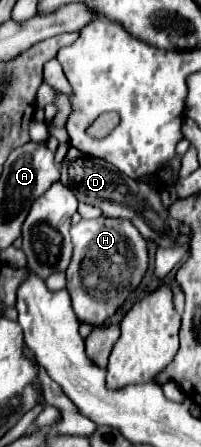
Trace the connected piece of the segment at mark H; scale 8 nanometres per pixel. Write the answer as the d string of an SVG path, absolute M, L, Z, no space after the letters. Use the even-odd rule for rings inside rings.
M94 218L80 220L70 230L74 254L66 270L68 292L72 308L82 324L104 324L124 304L128 294L140 284L148 270L148 248L144 236L130 220L122 218Z

